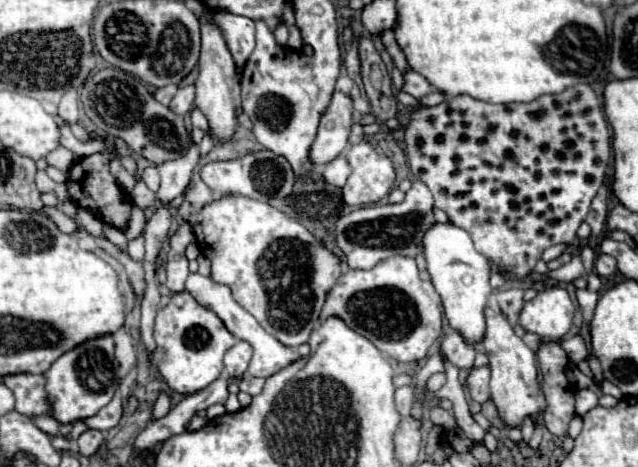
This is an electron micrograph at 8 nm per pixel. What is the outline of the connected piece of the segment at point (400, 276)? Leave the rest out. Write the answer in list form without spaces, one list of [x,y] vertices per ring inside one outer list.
[[[389,257],[387,261],[381,261],[369,271],[357,271],[351,269],[345,275],[339,277],[337,285],[329,291],[325,307],[321,311],[321,323],[327,317],[339,317],[345,321],[355,333],[363,335],[369,339],[379,351],[387,353],[399,363],[411,363],[411,361],[421,361],[427,359],[431,353],[435,341],[441,335],[441,319],[443,319],[443,305],[441,297],[433,289],[431,281],[421,281],[415,259],[411,257]]]

